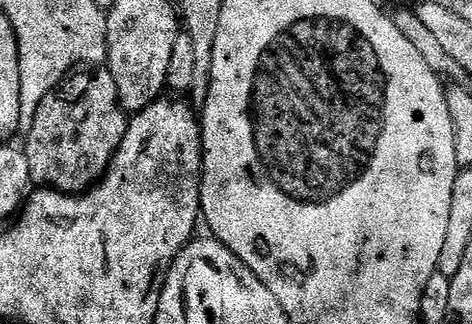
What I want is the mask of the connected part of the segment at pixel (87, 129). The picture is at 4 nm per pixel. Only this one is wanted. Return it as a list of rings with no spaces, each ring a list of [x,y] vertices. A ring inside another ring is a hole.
[[[84,67],[79,71],[73,71],[59,85],[55,85],[50,91],[50,95],[46,95],[46,99],[42,99],[42,103],[38,103],[38,111],[34,115],[34,127],[30,127],[30,131],[23,138],[22,148],[26,155],[26,163],[30,163],[30,175],[33,182],[40,187],[55,187],[61,191],[84,191],[89,188],[107,170],[109,161],[118,151],[118,147],[122,143],[122,139],[128,130],[129,114],[120,106],[118,99],[118,86],[114,83],[114,75],[107,67]]]

